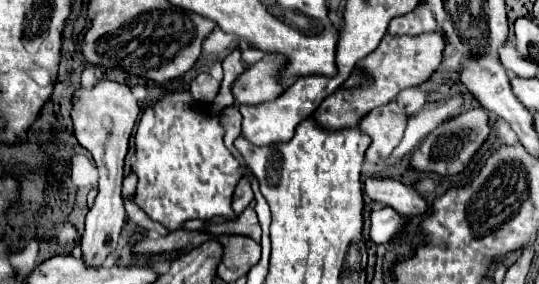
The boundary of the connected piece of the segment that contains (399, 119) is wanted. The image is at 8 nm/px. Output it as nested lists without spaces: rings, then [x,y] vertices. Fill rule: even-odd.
[[[389,102],[363,116],[359,128],[373,140],[365,156],[367,162],[385,160],[397,148],[407,126],[407,118],[407,110],[401,108],[397,102]]]

